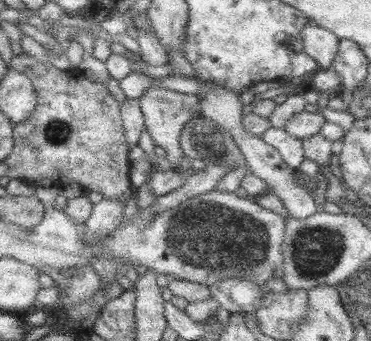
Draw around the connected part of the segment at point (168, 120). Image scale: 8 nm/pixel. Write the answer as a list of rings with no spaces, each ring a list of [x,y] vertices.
[[[156,85],[149,88],[148,92],[141,98],[141,105],[146,115],[147,130],[150,132],[156,144],[166,152],[167,159],[172,162],[172,168],[179,173],[185,173],[185,152],[180,144],[180,135],[184,125],[194,116],[199,114],[199,98],[195,94],[182,94],[171,88]]]

